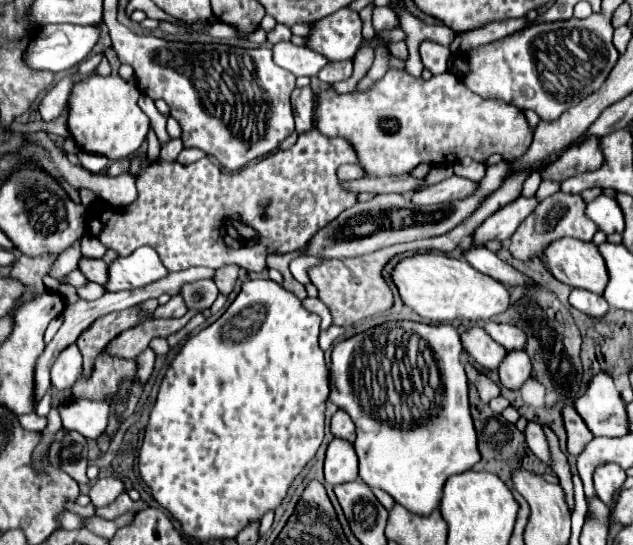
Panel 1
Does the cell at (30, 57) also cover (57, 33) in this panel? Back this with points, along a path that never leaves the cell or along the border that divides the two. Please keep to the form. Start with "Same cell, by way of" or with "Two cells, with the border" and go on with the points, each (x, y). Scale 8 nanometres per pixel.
Same cell, by way of (30, 56), (45, 44)

